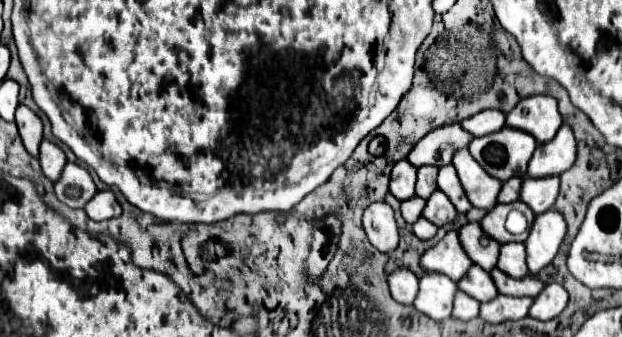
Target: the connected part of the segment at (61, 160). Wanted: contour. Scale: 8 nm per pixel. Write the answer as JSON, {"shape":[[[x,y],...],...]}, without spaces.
{"shape":[[[42,140],[40,144],[40,164],[42,164],[42,170],[44,174],[56,182],[60,176],[62,176],[62,170],[66,166],[66,154],[60,146],[56,146],[54,142],[50,140]]]}

